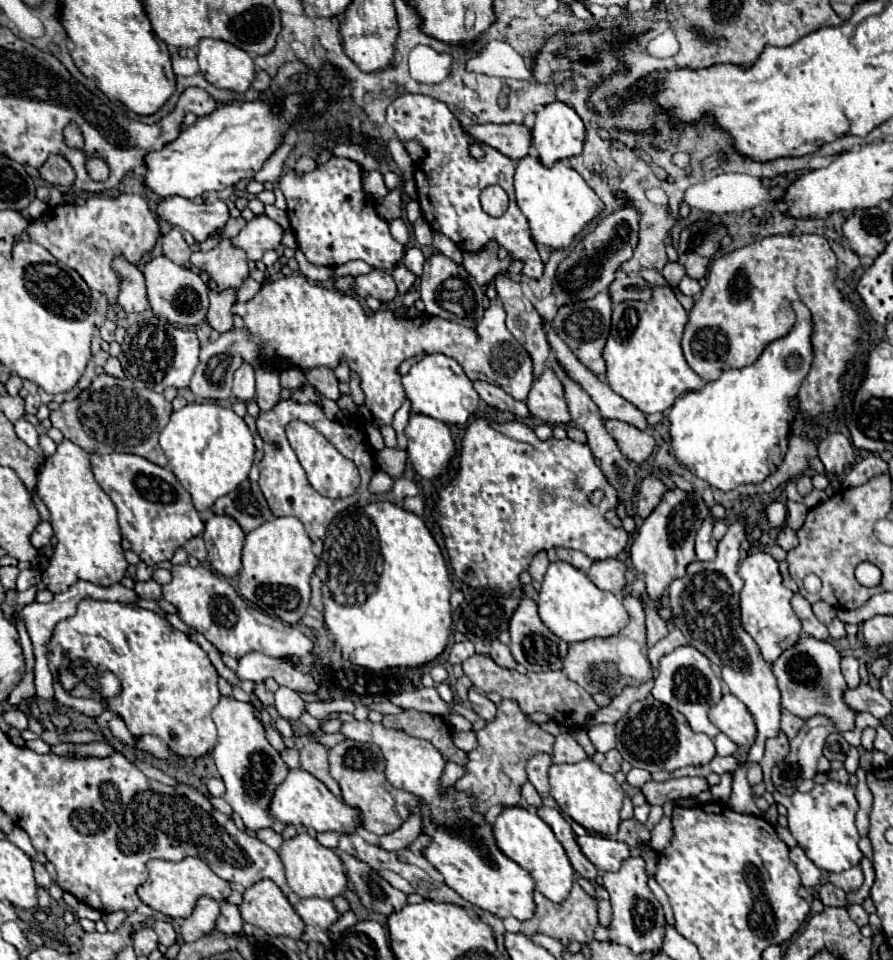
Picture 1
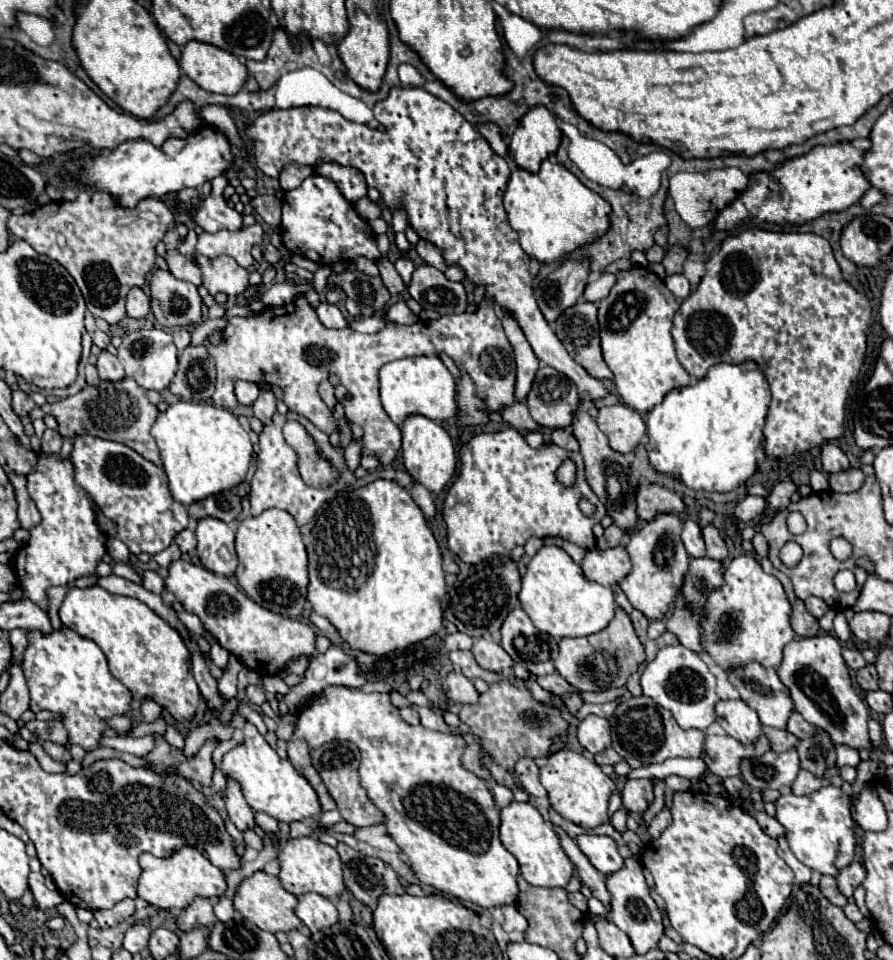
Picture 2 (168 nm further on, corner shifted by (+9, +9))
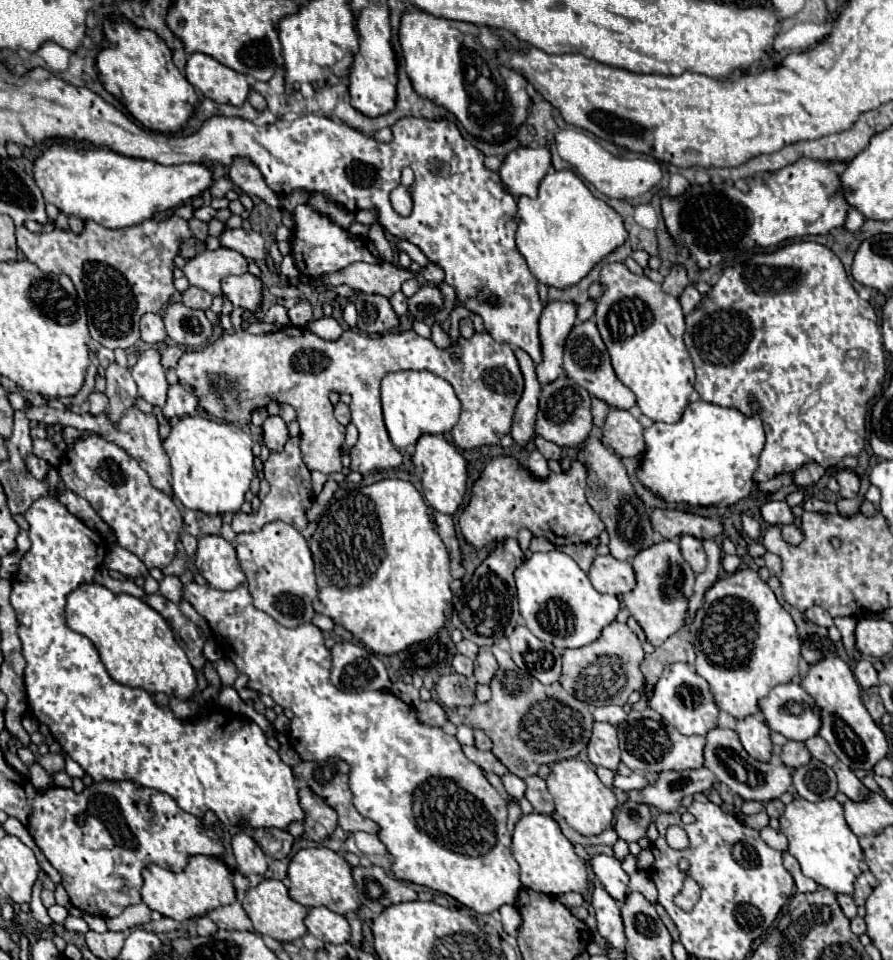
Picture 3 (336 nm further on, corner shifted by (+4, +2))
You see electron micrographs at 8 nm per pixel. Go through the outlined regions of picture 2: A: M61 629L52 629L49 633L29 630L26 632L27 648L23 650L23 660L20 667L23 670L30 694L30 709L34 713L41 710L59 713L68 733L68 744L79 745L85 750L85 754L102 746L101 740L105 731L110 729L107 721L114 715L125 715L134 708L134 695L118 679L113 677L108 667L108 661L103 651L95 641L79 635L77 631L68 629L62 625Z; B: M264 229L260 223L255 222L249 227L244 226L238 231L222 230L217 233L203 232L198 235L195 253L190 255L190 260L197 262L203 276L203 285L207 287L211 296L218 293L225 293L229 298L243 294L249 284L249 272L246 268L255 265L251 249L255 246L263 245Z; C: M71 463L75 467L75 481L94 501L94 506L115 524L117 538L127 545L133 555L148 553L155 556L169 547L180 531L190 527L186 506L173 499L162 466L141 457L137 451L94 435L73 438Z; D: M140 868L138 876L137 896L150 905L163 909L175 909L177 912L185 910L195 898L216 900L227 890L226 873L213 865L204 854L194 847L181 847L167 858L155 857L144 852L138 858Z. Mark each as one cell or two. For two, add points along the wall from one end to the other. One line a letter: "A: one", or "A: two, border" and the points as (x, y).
A: one
B: two, border (196, 261), (195, 257), (198, 254), (208, 258), (227, 254), (245, 268)
C: one
D: one

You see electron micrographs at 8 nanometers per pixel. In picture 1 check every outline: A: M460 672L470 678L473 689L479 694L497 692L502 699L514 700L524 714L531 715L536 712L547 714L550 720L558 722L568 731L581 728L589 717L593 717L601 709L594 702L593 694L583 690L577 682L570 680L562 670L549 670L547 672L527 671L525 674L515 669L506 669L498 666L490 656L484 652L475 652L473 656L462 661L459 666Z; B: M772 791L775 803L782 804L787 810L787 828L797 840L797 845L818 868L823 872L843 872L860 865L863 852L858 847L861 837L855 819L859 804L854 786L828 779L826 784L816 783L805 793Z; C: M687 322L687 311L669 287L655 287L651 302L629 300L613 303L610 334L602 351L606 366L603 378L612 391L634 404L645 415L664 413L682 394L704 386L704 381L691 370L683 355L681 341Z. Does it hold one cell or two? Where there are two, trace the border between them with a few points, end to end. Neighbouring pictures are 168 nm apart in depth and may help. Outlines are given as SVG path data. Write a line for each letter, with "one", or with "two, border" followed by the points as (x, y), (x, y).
A: one
B: one
C: one

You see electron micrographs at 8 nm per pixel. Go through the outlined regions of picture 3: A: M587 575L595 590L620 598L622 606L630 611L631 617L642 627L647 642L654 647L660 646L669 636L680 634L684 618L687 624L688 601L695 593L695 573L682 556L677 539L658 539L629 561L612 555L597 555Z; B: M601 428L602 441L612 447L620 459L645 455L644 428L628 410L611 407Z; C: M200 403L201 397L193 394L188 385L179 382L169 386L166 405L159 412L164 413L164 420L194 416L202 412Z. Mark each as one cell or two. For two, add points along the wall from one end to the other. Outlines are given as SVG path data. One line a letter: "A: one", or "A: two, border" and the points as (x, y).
A: two, border (631, 560), (630, 565), (636, 582), (629, 591), (626, 591), (619, 597)
B: one
C: one

